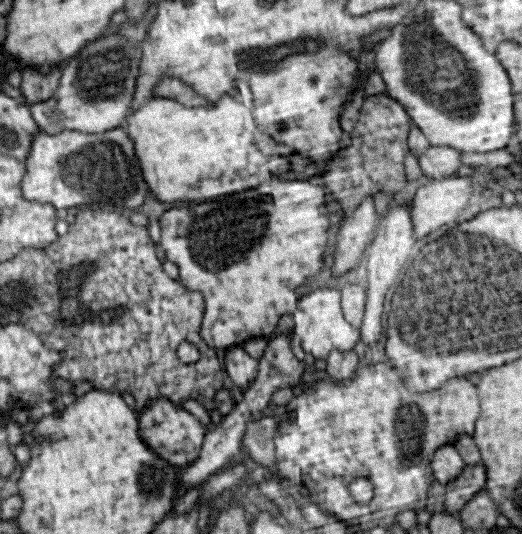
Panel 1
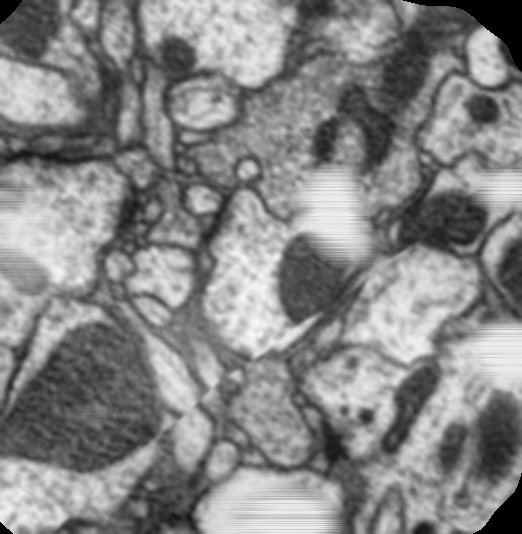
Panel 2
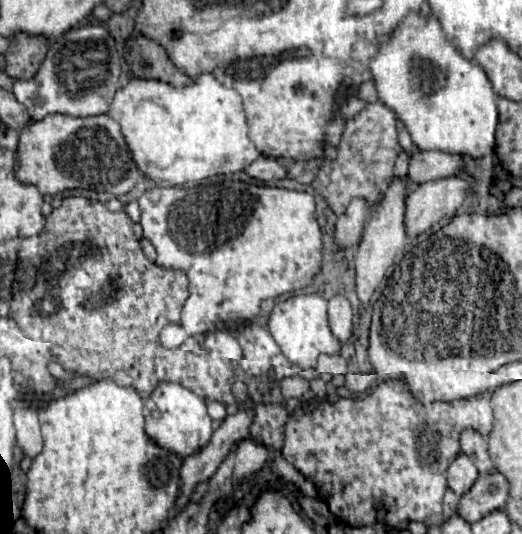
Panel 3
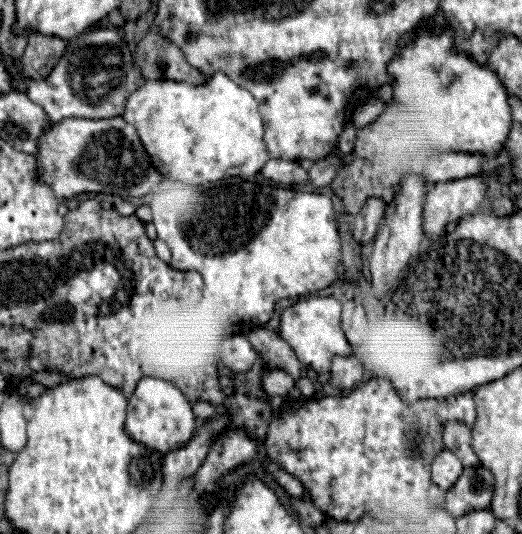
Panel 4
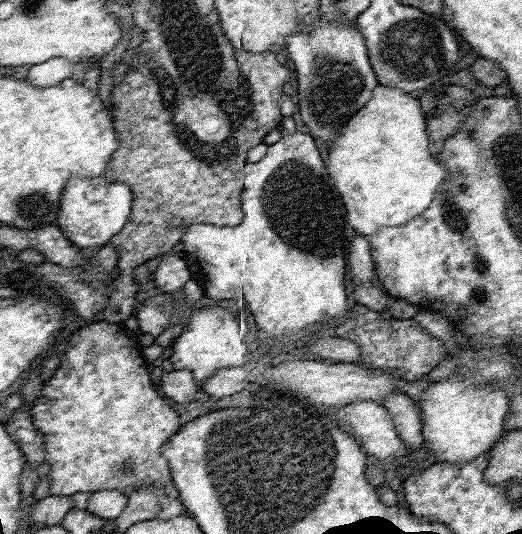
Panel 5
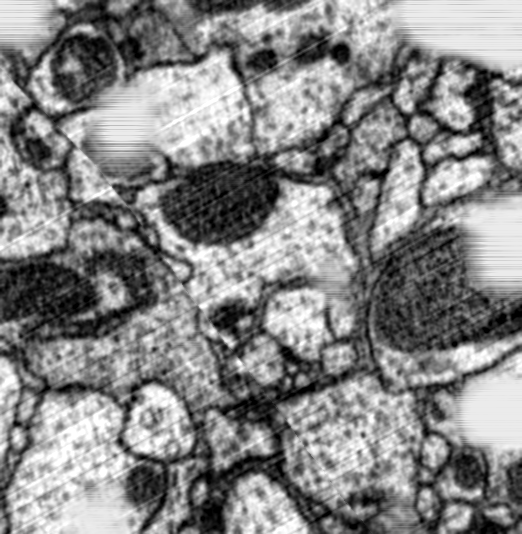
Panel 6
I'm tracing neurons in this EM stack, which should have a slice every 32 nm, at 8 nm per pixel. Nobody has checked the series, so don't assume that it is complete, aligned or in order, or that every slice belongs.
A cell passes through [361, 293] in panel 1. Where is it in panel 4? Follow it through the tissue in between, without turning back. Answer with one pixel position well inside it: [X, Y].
[354, 318]

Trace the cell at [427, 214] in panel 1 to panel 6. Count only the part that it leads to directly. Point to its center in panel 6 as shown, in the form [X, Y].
[453, 179]

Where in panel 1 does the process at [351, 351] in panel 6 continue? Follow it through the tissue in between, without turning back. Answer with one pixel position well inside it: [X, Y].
[341, 365]

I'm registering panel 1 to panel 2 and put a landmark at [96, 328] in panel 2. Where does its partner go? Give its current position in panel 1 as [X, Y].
[403, 337]

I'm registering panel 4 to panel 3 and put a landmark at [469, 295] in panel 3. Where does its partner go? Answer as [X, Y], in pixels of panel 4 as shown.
[484, 298]

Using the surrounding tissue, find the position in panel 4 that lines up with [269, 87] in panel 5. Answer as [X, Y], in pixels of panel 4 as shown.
[100, 222]

